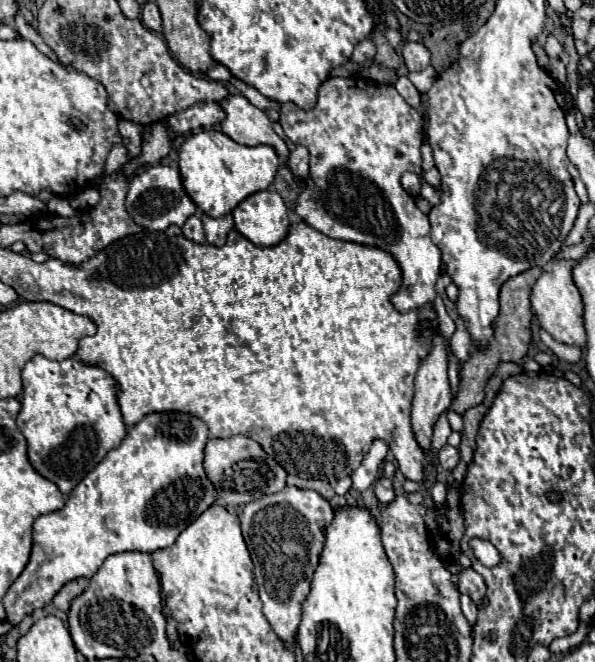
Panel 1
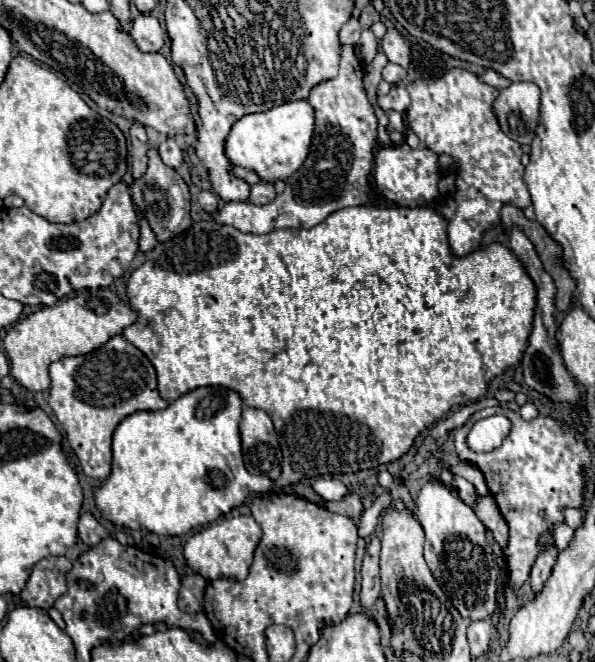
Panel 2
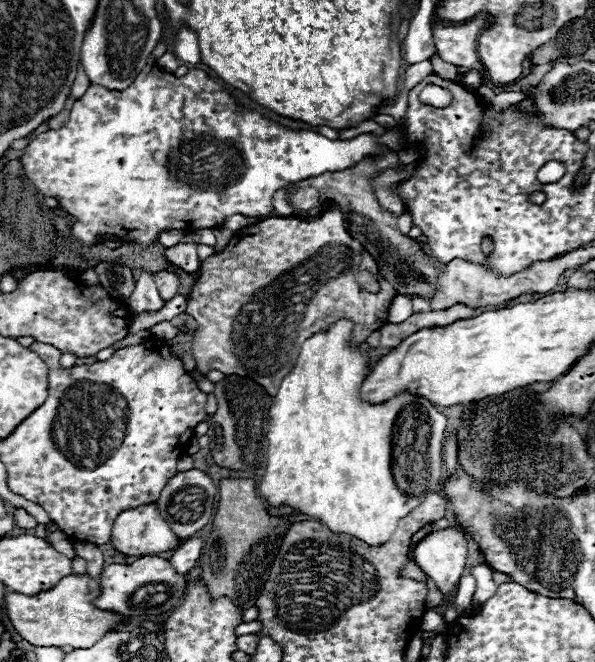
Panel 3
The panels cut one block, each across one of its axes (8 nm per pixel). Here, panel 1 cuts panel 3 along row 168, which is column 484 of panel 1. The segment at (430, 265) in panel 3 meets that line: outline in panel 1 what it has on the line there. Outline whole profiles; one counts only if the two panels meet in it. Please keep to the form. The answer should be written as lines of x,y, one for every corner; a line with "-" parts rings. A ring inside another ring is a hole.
530,268
522,274
511,277
500,289
499,304
500,310
492,328
494,328
494,334
492,334
492,342
488,346
480,346
480,348
474,348
470,352
470,358
462,364
462,370
460,370
460,382
458,382
458,394
456,398
452,400
450,404
450,410
454,410
456,414
464,414
468,408
480,404
484,400
484,384
486,380
494,374
496,366
504,360
504,362
520,362
526,352
528,352
528,342
531,341
531,321
533,319
533,313
530,304
530,292
536,282
536,278
540,276
540,268

